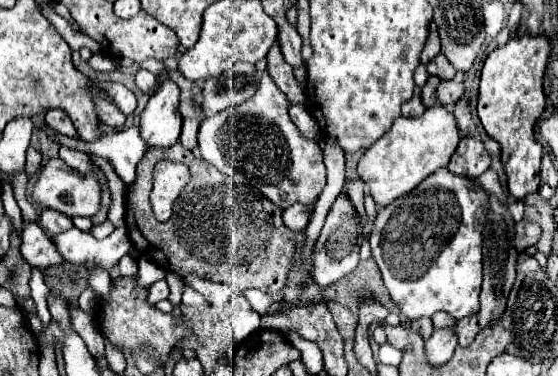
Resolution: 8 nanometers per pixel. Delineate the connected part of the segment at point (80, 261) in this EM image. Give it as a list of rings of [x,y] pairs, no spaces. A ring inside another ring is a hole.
[[[71,227],[61,235],[53,235],[51,241],[65,261],[73,265],[85,265],[87,269],[103,267],[107,271],[111,271],[117,265],[117,261],[123,255],[127,255],[133,247],[125,227],[117,227],[103,241],[97,241],[93,235],[83,233],[77,227]]]

